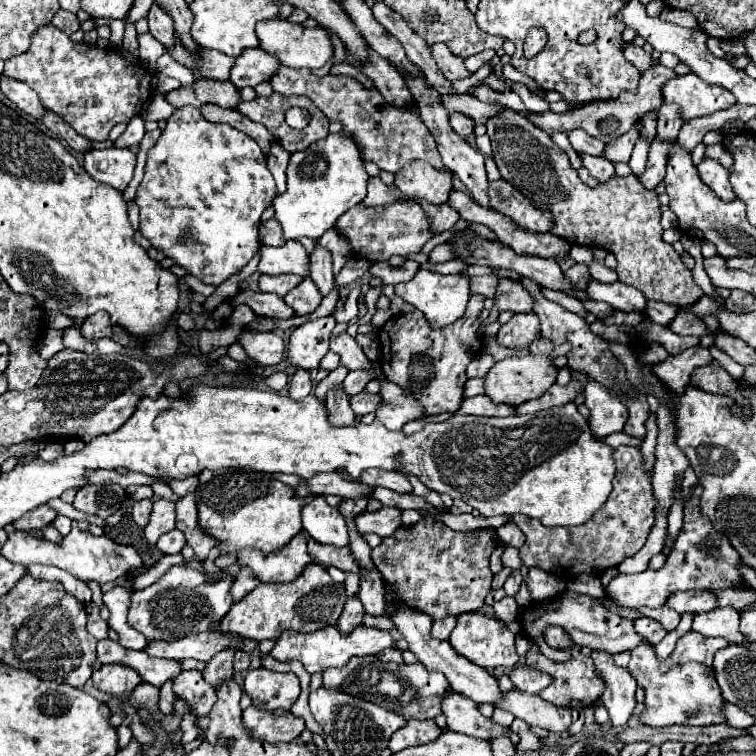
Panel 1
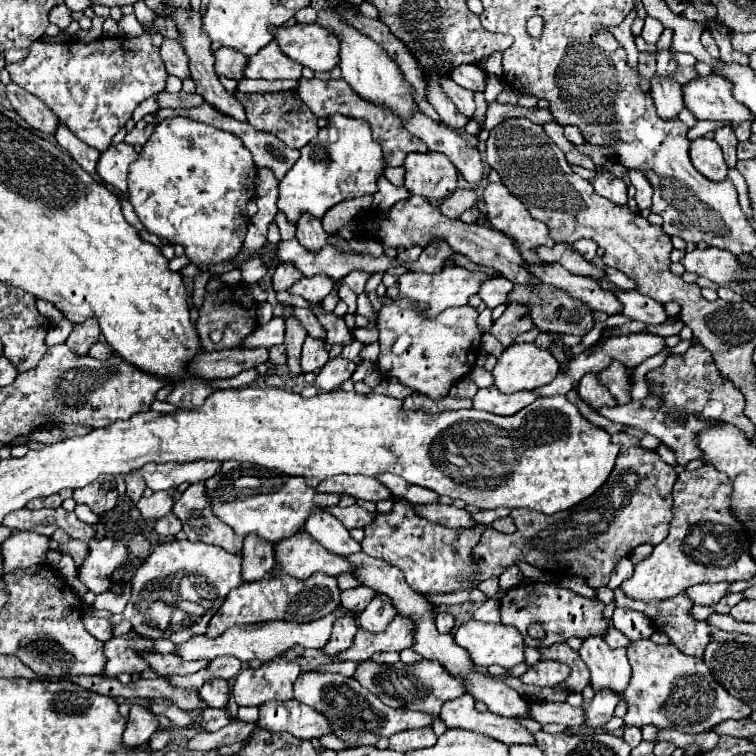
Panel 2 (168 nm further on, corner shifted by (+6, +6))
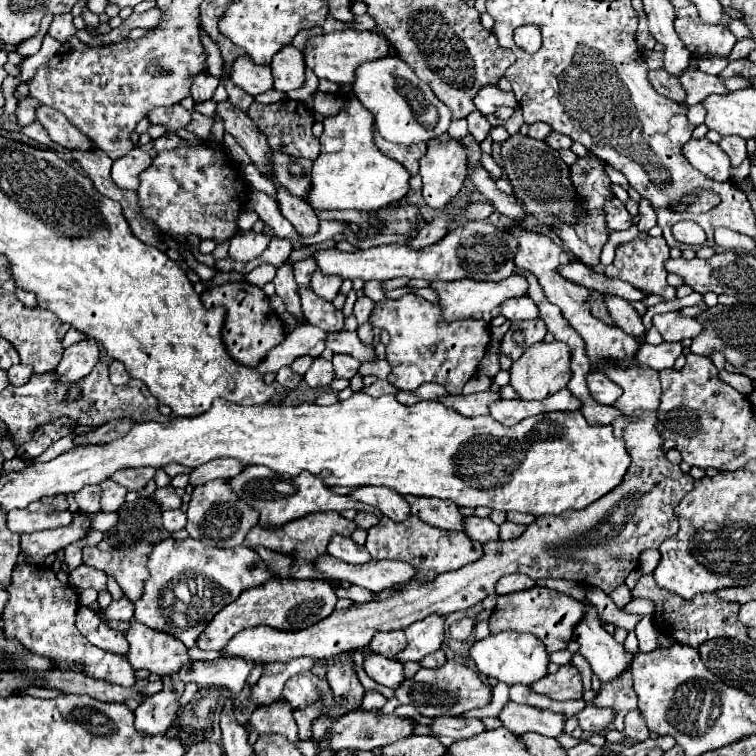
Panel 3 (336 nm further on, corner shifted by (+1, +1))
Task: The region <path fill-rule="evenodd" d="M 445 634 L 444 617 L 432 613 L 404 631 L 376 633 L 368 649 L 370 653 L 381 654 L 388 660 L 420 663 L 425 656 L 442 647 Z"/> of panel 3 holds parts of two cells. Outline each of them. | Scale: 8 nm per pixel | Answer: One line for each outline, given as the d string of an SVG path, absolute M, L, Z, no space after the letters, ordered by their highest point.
M432 613L423 620L411 624L404 630L407 638L407 647L404 652L397 655L397 661L418 662L424 660L428 654L437 652L445 640L445 620L444 617Z
M393 631L387 633L376 633L368 649L370 653L381 654L388 660L396 660L397 655L404 652L407 647L407 638L404 631Z

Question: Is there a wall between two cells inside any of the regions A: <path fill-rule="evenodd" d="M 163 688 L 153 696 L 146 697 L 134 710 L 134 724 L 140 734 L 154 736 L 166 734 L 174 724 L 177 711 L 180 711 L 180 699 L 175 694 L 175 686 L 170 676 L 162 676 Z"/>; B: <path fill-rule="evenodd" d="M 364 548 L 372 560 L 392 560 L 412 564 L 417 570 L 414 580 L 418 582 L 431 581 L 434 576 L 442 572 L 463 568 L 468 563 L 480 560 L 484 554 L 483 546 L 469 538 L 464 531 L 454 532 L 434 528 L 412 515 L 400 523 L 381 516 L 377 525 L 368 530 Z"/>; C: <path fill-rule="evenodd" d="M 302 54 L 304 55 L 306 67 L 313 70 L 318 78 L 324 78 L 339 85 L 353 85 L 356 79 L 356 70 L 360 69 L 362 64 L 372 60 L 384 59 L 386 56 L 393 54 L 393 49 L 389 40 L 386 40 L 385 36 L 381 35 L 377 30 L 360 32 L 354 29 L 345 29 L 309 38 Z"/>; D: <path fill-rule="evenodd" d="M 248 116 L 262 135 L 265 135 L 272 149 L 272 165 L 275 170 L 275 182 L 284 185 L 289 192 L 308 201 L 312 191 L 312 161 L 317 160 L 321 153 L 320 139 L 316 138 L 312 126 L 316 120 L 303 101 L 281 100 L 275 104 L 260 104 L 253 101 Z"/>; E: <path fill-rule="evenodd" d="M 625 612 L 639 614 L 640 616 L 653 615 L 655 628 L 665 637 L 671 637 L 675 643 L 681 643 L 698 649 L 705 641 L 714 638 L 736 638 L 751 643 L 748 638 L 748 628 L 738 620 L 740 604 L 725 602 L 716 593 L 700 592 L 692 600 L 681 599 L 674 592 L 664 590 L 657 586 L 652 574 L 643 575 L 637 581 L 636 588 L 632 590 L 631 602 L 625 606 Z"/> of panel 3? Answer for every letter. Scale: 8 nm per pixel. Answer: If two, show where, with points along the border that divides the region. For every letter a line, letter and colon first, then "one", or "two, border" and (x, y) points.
A: one
B: one
C: one
D: two, border (272, 151), (281, 151), (285, 154), (294, 155), (297, 158), (307, 158), (311, 161)
E: two, border (632, 599), (650, 599), (654, 604), (652, 614)

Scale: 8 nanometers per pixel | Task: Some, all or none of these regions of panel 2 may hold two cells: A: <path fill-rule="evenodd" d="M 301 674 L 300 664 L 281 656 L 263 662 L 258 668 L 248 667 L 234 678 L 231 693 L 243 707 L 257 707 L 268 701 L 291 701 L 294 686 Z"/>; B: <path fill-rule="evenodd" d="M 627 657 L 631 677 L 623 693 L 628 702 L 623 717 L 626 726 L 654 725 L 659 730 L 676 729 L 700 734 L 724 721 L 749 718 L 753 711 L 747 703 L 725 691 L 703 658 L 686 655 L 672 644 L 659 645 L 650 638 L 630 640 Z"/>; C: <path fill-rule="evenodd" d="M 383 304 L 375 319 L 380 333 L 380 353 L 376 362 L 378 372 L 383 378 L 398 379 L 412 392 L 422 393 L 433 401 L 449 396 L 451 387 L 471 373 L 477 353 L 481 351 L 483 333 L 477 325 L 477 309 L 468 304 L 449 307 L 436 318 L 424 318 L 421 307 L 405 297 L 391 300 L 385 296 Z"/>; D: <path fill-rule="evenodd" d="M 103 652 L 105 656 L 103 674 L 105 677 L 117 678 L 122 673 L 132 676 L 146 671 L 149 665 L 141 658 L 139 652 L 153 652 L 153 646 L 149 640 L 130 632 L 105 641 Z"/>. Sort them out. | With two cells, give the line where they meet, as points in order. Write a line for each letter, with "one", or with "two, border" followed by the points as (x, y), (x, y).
A: one
B: one
C: one
D: one

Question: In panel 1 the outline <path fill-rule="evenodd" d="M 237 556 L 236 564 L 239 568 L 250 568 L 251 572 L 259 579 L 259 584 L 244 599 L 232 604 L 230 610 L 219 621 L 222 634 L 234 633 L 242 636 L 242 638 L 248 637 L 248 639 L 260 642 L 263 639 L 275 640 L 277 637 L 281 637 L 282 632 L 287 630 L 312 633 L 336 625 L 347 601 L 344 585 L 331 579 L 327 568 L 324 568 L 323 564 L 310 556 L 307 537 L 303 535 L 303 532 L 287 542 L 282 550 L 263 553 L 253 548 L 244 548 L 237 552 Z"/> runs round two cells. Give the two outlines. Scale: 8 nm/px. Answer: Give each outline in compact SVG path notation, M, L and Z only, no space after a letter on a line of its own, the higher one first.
M300 532L282 550L270 553L244 548L237 552L239 568L250 568L261 583L285 583L294 581L307 565L319 564L310 556L307 537Z
M311 564L294 581L273 584L259 582L244 599L232 604L219 621L219 628L222 634L234 633L257 642L263 639L275 640L287 630L312 633L335 626L346 601L344 585L331 579L323 564Z

